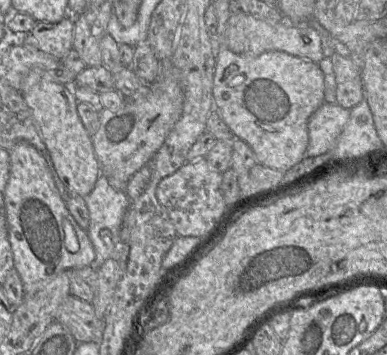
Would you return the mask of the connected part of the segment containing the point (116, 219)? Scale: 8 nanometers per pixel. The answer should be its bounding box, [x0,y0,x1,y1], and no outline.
[83,175,131,270]

